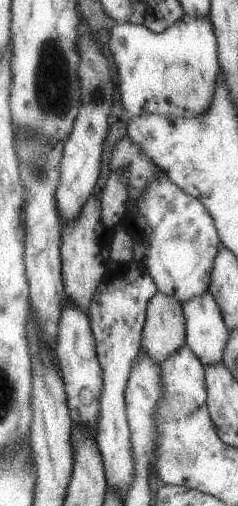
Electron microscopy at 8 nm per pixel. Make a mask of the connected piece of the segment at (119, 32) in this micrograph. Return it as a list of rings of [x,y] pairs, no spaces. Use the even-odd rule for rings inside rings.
[[[182,16],[162,32],[151,34],[132,23],[116,23],[109,30],[109,50],[118,75],[119,100],[126,112],[135,116],[157,115],[163,120],[175,118],[198,118],[210,104],[214,94],[214,80],[220,70],[216,39],[209,17]]]

